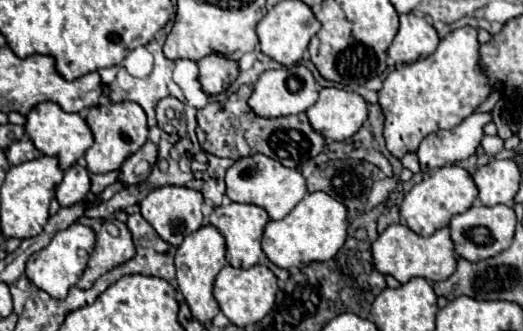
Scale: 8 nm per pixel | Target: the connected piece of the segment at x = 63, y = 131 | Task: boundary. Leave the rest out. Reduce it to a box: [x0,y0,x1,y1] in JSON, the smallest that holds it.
[26,103,94,169]

